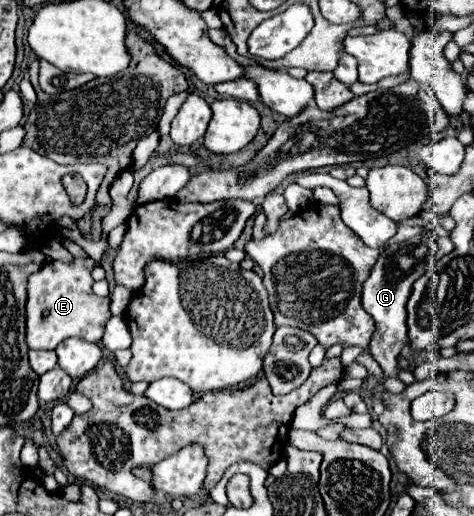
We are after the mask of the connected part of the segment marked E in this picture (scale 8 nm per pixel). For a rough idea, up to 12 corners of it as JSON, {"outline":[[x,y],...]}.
{"outline":[[50,261],[28,279],[26,343],[98,343],[110,297],[94,261]]}

